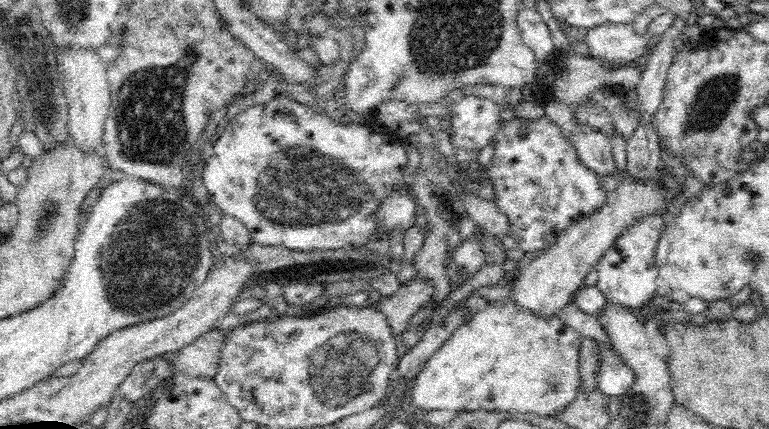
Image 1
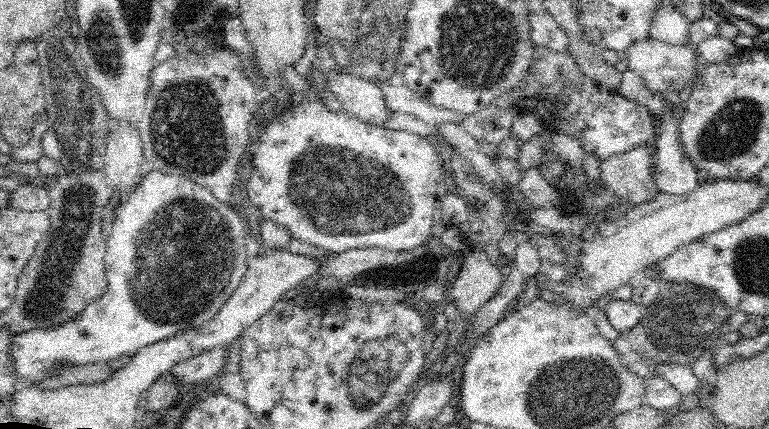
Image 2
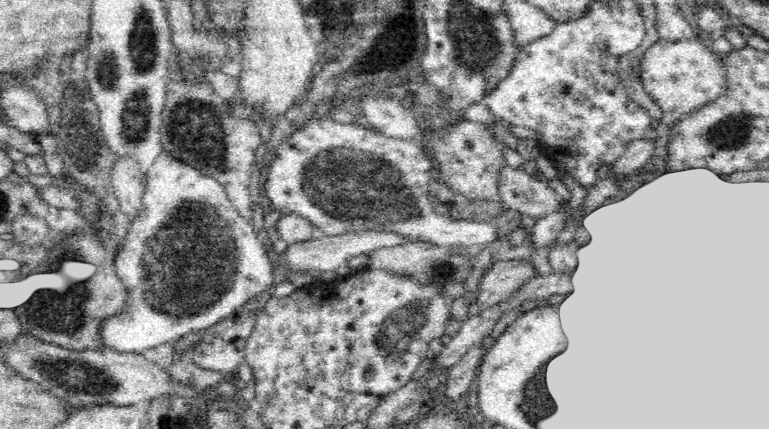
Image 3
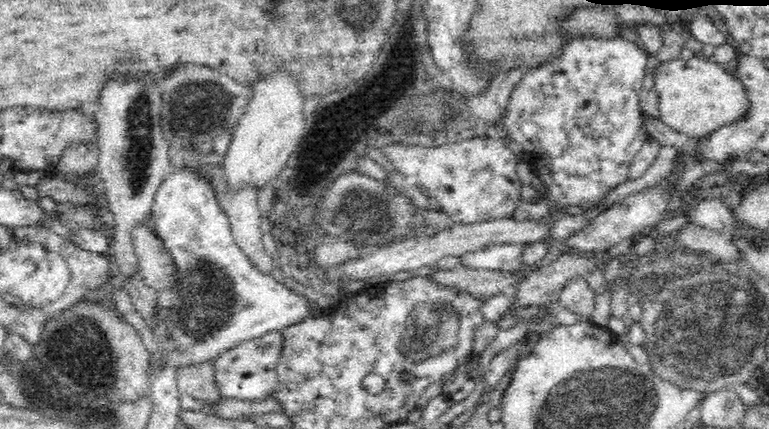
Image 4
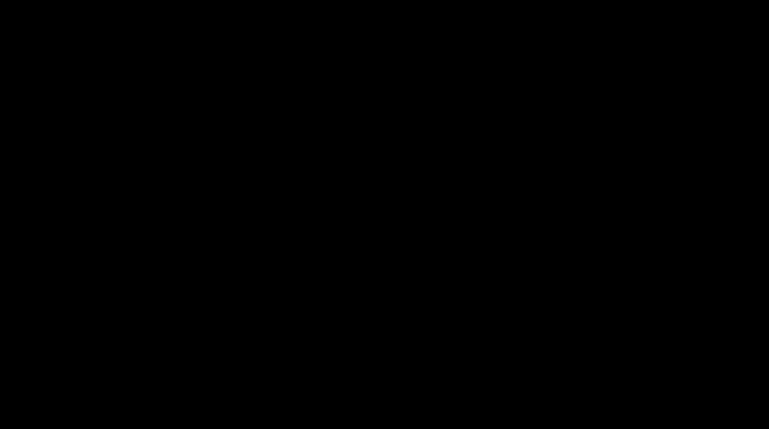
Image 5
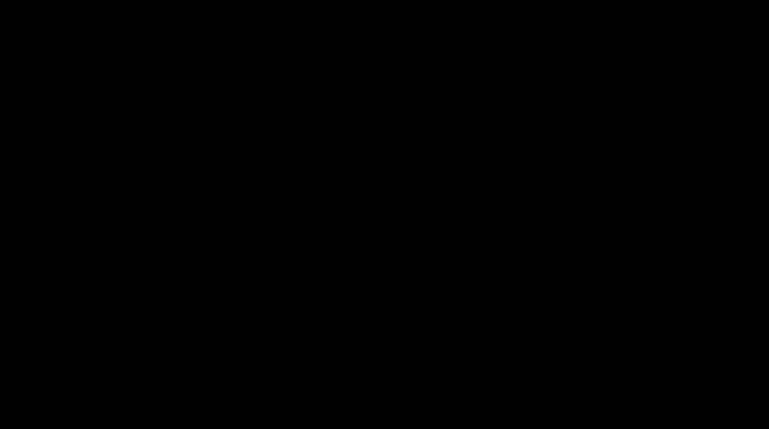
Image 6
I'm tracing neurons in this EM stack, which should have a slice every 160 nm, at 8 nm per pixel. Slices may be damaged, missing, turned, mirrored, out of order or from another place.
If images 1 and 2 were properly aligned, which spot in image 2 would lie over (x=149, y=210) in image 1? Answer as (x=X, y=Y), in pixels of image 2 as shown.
(x=173, y=216)

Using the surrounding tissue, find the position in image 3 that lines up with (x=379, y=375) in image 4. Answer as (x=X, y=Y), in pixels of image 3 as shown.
(x=372, y=345)

